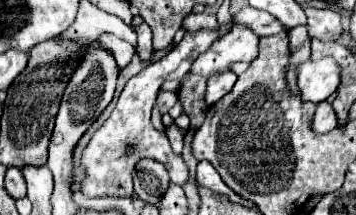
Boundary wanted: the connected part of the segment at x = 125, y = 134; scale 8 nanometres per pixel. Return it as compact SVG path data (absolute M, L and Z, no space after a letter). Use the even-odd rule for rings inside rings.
M221 27L217 29L199 29L195 33L187 33L179 45L175 45L163 59L147 65L143 71L139 71L135 77L131 77L127 81L127 85L123 87L117 105L111 113L111 117L93 133L89 145L83 149L83 161L81 161L81 169L85 171L85 177L81 179L81 193L85 197L131 197L133 195L133 183L131 183L131 175L135 165L139 163L139 159L155 159L159 163L165 165L165 169L169 171L169 177L173 183L183 185L187 181L187 167L183 163L181 157L177 157L171 151L169 139L165 137L165 133L157 131L151 125L151 109L155 103L155 95L161 87L163 81L167 79L181 79L193 59L207 51L211 47L213 41L217 41L221 35Z

